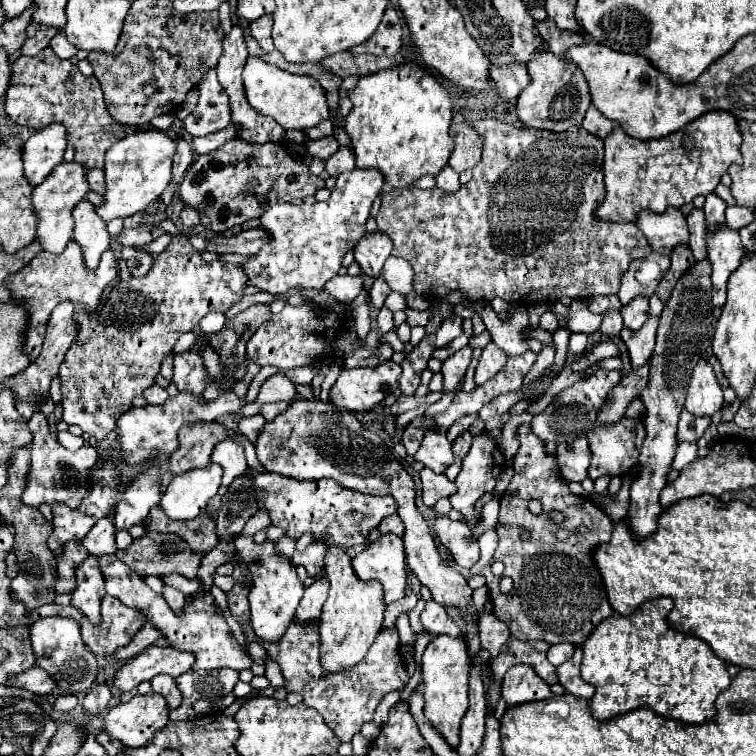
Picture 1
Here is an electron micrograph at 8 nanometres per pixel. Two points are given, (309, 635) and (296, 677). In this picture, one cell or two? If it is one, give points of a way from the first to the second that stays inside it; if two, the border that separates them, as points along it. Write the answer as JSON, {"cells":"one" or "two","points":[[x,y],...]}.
{"cells":"one","points":[[292,664]]}

